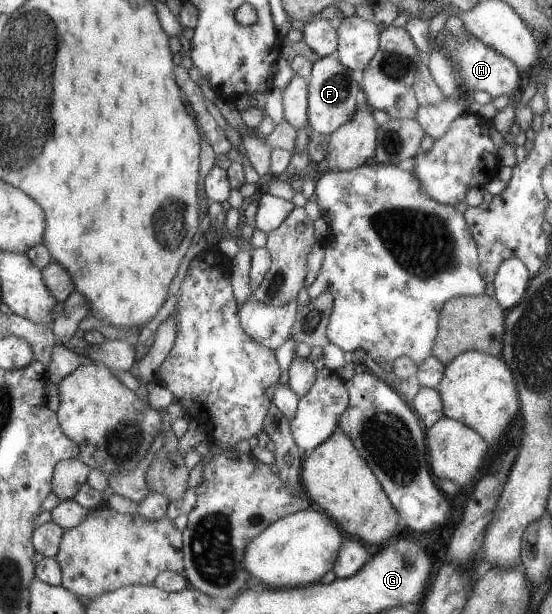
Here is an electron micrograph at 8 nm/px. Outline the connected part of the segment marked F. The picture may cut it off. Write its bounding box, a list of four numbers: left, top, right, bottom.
[309,53,362,136]

